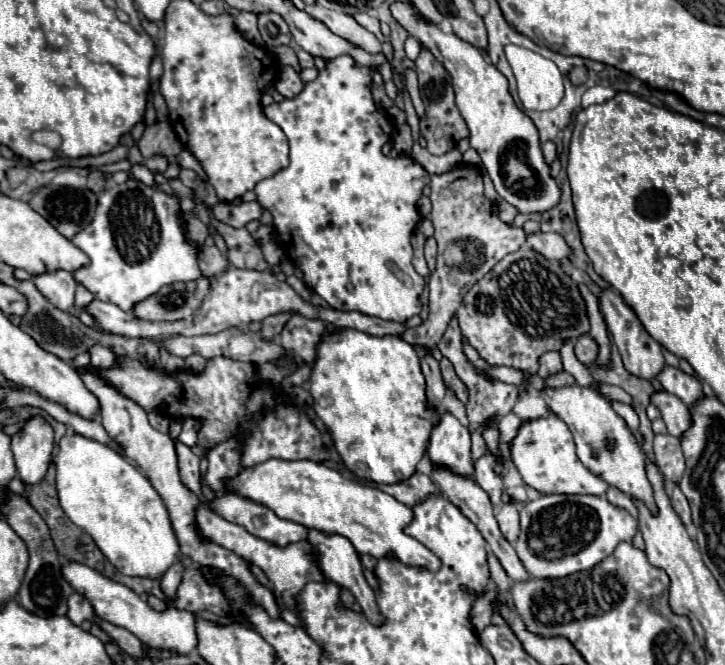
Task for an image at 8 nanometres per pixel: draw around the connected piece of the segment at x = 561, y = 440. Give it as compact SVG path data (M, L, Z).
M550 411L550 415L532 419L518 429L518 433L512 441L512 447L510 447L510 457L512 457L512 463L516 465L522 481L542 495L554 495L554 493L604 495L608 489L606 481L596 477L590 469L586 469L580 463L580 459L576 457L574 437L568 429L568 425L552 411Z

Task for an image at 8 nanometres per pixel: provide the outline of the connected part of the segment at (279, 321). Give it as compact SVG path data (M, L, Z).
M280 313L280 315L272 315L272 317L266 317L262 321L262 329L260 329L260 337L264 341L272 341L276 335L280 335L282 327L286 325L286 321L290 319L288 313Z

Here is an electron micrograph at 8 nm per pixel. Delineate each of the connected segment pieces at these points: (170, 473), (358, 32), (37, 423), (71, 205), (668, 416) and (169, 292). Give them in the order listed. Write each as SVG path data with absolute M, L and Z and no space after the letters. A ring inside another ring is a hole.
M99 344L91 347L89 354L90 367L80 371L80 379L86 385L86 389L92 391L100 401L100 417L102 417L104 429L110 433L110 437L116 437L116 441L120 441L120 445L124 447L126 457L130 457L134 461L134 465L144 471L144 475L152 481L154 489L164 499L164 503L168 507L168 513L170 513L170 519L172 519L172 527L174 527L178 543L180 543L182 555L190 557L192 565L216 565L216 567L224 569L224 573L232 573L232 577L240 577L240 581L244 581L244 585L248 585L248 589L252 589L252 597L256 597L256 601L260 601L264 605L264 609L268 609L268 613L272 613L272 617L280 617L280 609L278 609L278 605L274 601L272 591L262 587L254 579L254 575L250 573L250 569L248 569L248 565L244 563L242 557L238 557L236 553L232 553L232 551L228 551L228 549L224 549L224 547L220 547L220 545L216 545L212 541L200 539L196 535L196 529L194 529L192 523L194 523L194 511L196 511L200 499L190 489L186 489L182 485L180 477L178 477L176 449L172 439L168 435L162 435L160 431L152 429L150 423L148 423L146 411L138 403L134 403L130 397L126 397L118 387L112 387L104 377L100 377L102 371L120 367L122 357Z
M308 5L306 11L314 19L322 21L332 33L336 33L338 37L342 37L342 39L346 39L350 43L360 45L364 51L368 51L368 53L380 53L382 51L380 41L372 33L368 33L364 27L360 27L354 21L352 15L340 13L340 11L332 11L332 9L324 9L320 5Z
M32 417L24 429L12 437L16 469L26 485L38 485L46 477L52 463L52 449L52 427L40 417Z
M46 185L32 193L28 205L40 213L60 235L70 239L92 219L96 195L88 189Z
M654 391L650 395L650 403L656 405L658 411L662 413L662 419L670 435L680 437L680 433L688 429L688 405L684 405L682 399L668 391Z
M202 277L200 281L166 285L158 293L136 303L132 315L144 321L190 319L192 313L200 307L208 289L210 289L210 281L206 277Z

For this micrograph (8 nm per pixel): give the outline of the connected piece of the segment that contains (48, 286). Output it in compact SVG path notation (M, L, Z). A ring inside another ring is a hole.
M58 269L58 271L34 275L32 279L34 285L40 289L40 293L44 293L44 297L48 297L58 309L72 311L76 281L68 271Z

